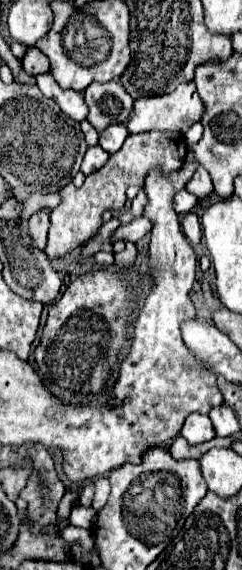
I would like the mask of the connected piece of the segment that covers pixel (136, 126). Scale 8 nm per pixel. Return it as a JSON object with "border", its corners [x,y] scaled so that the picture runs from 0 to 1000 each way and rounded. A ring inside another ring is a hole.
{"border":[[[760,144],[702,165],[612,168],[612,172],[554,175],[554,193],[545,193],[545,204],[537,204],[521,221],[529,221],[537,235],[620,232],[620,228],[769,232],[785,218],[826,211],[826,204],[835,204],[835,175],[826,175],[826,168],[810,161],[810,151],[802,151],[802,144]]]}

